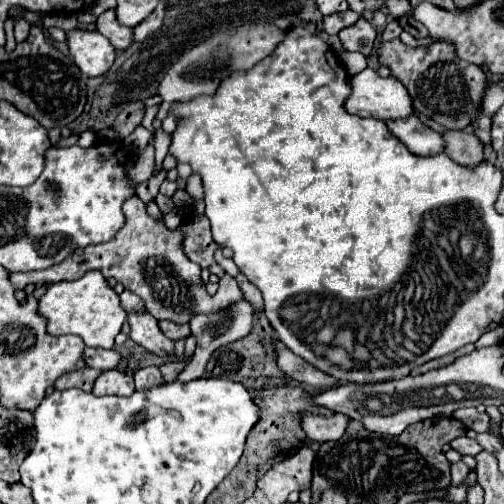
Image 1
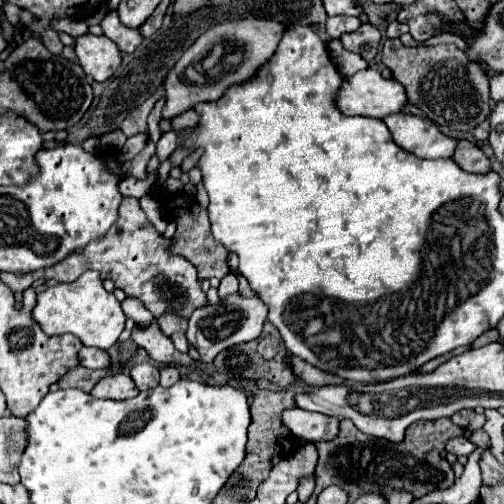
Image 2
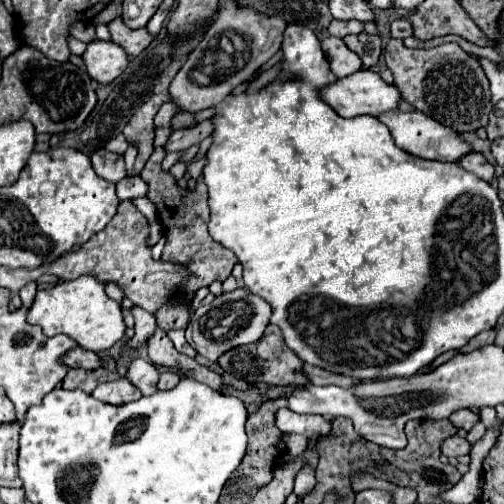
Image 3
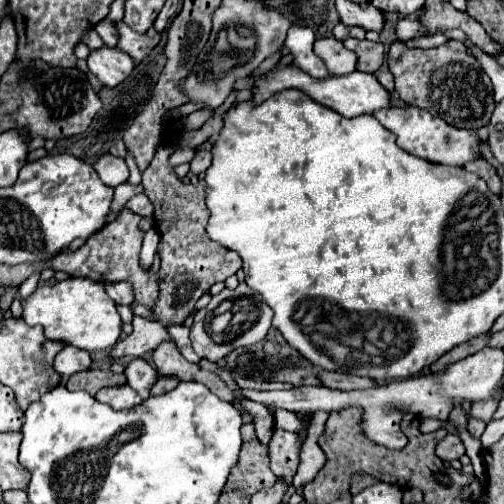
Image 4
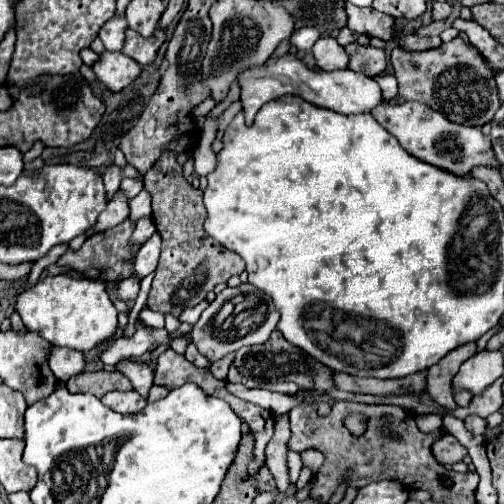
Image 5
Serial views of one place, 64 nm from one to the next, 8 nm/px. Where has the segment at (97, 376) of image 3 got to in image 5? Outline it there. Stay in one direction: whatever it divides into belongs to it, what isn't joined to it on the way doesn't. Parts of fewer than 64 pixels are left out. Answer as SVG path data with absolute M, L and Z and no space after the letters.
M100 370L100 372L84 372L84 374L76 374L72 376L68 382L66 382L66 388L72 392L72 394L78 394L78 392L90 392L94 396L104 396L112 390L120 390L120 392L128 392L132 390L132 382L120 374L120 372L106 372L106 370Z

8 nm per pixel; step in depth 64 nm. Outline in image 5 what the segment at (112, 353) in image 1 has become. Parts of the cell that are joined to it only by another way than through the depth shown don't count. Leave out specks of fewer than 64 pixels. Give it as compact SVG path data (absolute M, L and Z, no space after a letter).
M52 346L48 354L48 366L54 372L54 376L62 382L66 382L70 376L76 376L84 368L84 356L78 350L70 348L58 348Z

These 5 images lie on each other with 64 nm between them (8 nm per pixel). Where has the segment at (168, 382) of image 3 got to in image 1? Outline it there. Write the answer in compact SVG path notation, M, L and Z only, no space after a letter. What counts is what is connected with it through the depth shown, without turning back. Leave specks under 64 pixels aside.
M186 360L168 362L168 364L160 366L160 372L164 374L164 382L174 382L178 378L178 374L184 370L184 366L186 366Z

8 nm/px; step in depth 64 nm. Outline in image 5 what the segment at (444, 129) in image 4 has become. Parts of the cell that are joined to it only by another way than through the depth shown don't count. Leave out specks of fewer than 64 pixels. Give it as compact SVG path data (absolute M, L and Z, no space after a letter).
M420 102L380 104L370 114L376 118L378 124L382 124L382 128L386 128L392 136L398 138L400 146L408 154L440 170L446 170L458 176L470 176L472 168L476 166L494 166L494 168L502 166L494 156L490 140L482 134L480 128L454 124L448 118L444 118L440 112L428 108L428 104L420 104Z

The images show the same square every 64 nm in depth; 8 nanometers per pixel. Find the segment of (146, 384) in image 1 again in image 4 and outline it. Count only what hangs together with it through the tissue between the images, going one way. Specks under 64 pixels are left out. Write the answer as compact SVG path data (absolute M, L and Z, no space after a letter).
M136 358L124 368L124 374L128 378L128 384L146 400L150 394L150 388L156 382L156 368L150 366L146 360Z

